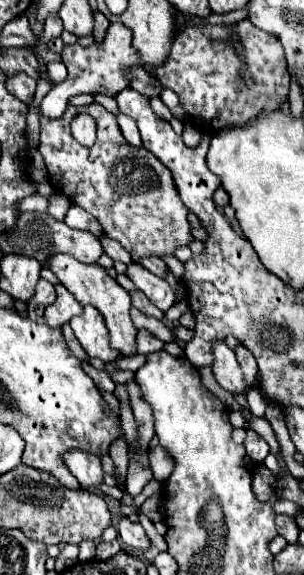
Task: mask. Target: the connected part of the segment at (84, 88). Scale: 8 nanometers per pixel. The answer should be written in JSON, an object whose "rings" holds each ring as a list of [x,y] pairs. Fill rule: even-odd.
{"rings":[[[111,23],[105,35],[105,41],[101,45],[91,45],[91,47],[81,47],[79,43],[75,45],[65,45],[63,53],[61,53],[63,63],[67,65],[69,77],[55,85],[41,101],[41,117],[47,119],[57,119],[63,117],[67,105],[69,105],[69,97],[73,95],[81,95],[81,93],[107,93],[111,97],[115,97],[119,93],[119,89],[129,87],[129,77],[127,71],[129,67],[139,65],[139,59],[135,57],[135,51],[131,49],[131,31],[121,25],[121,23]]]}

